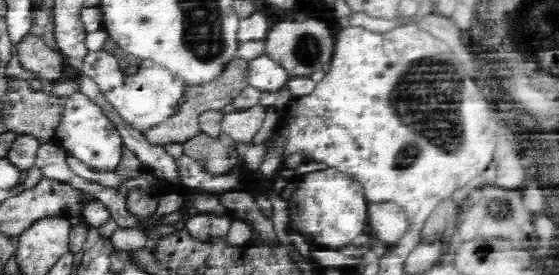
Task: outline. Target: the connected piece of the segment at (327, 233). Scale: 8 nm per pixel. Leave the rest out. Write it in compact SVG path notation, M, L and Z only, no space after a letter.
M326 168L300 176L288 208L290 226L318 249L346 248L367 226L367 202L362 187L348 175Z

